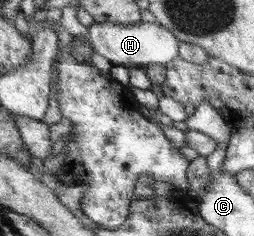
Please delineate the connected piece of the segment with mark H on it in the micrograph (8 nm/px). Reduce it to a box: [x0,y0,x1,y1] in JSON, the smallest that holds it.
[87,21,180,68]

